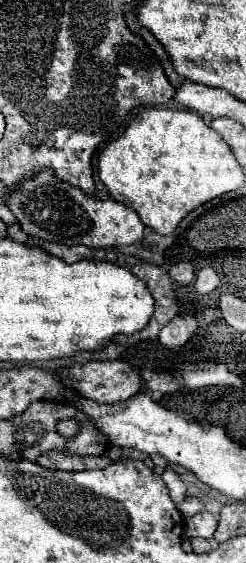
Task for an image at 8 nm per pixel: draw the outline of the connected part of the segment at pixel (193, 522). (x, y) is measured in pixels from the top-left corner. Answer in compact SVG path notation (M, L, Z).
M202 511L202 513L196 513L194 517L190 517L186 521L184 535L188 539L194 539L194 537L210 539L214 535L214 531L216 531L216 519L208 511Z

